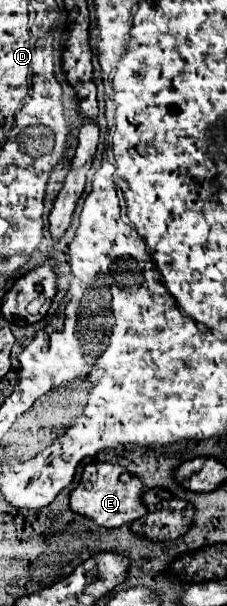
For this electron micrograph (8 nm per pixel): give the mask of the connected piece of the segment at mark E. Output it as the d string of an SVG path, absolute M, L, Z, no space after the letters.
M90 463L84 467L78 487L70 493L70 509L78 515L92 519L96 525L116 529L146 515L146 507L142 505L140 495L142 495L142 481L126 473L122 465Z

